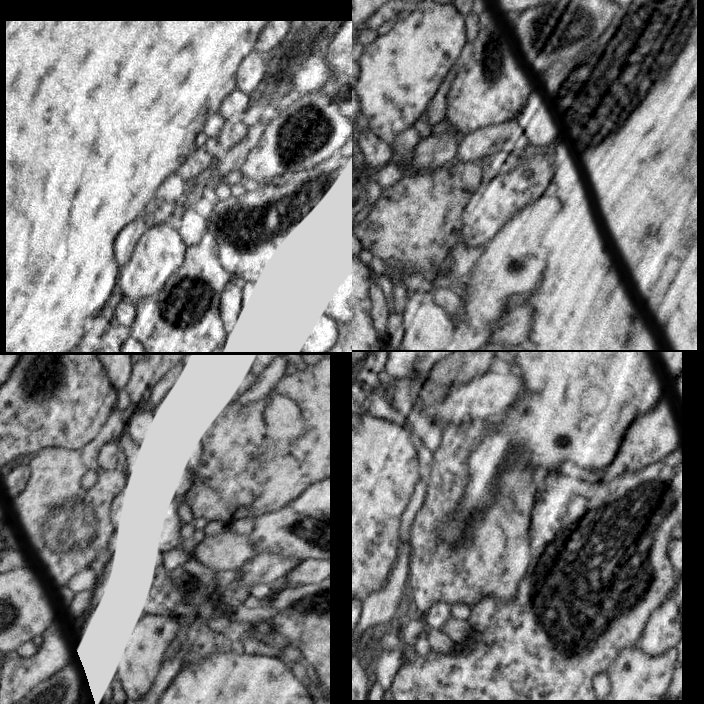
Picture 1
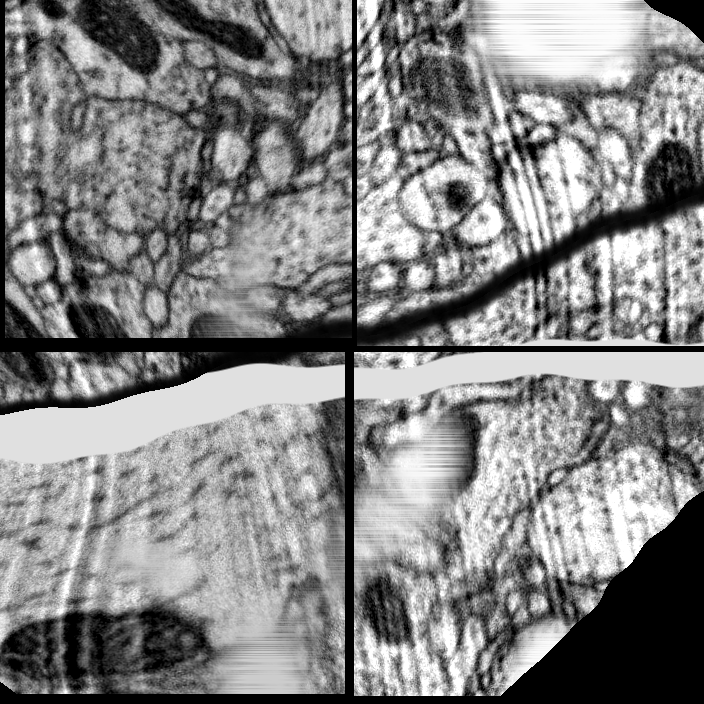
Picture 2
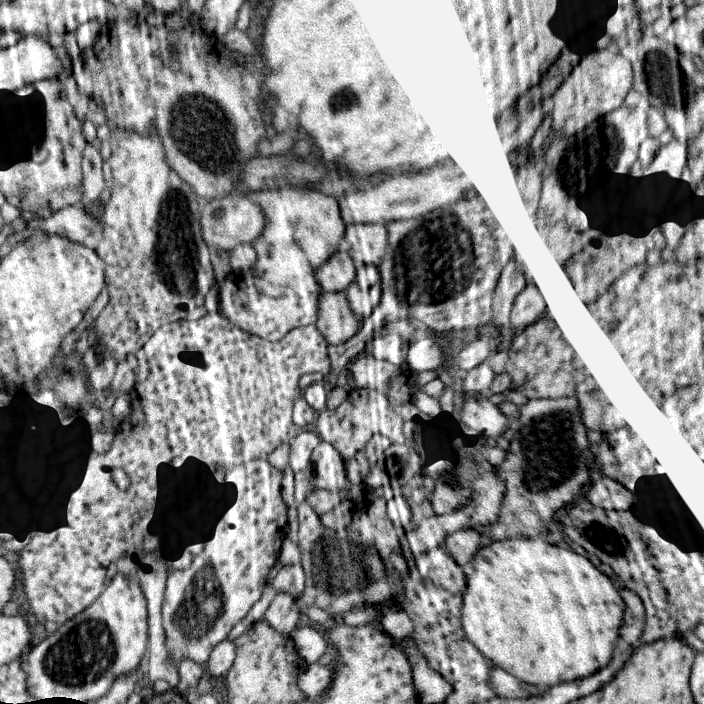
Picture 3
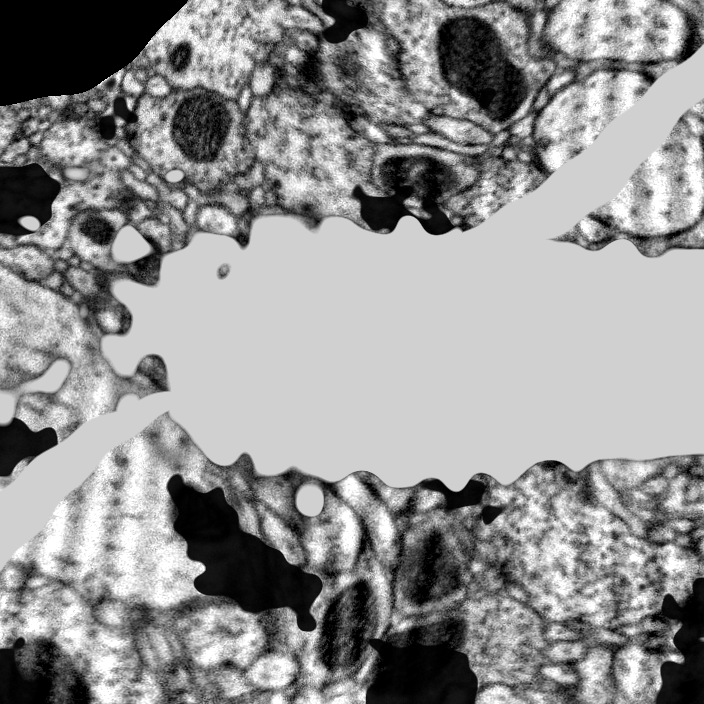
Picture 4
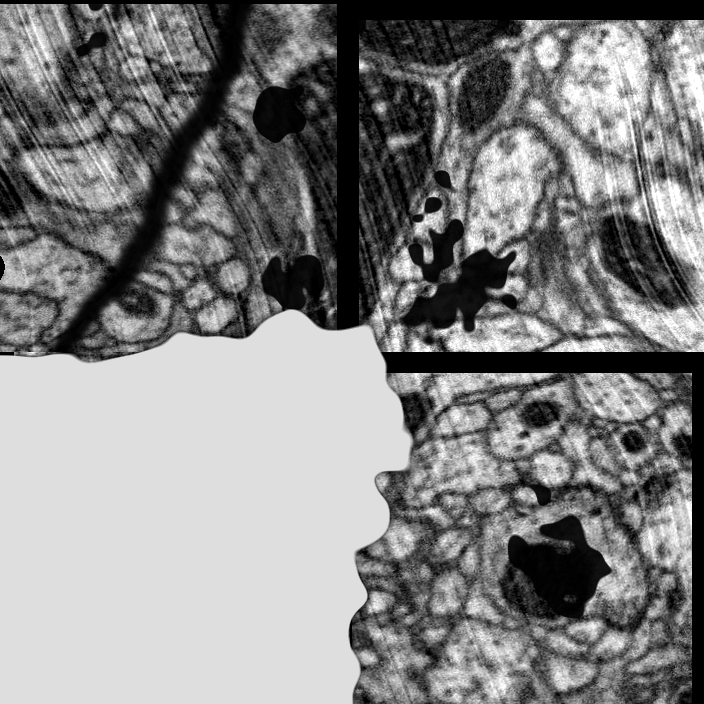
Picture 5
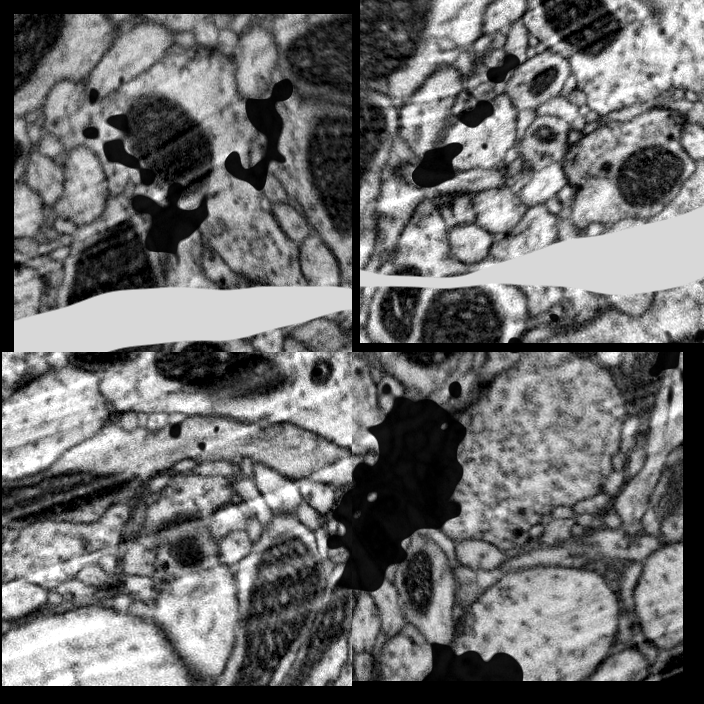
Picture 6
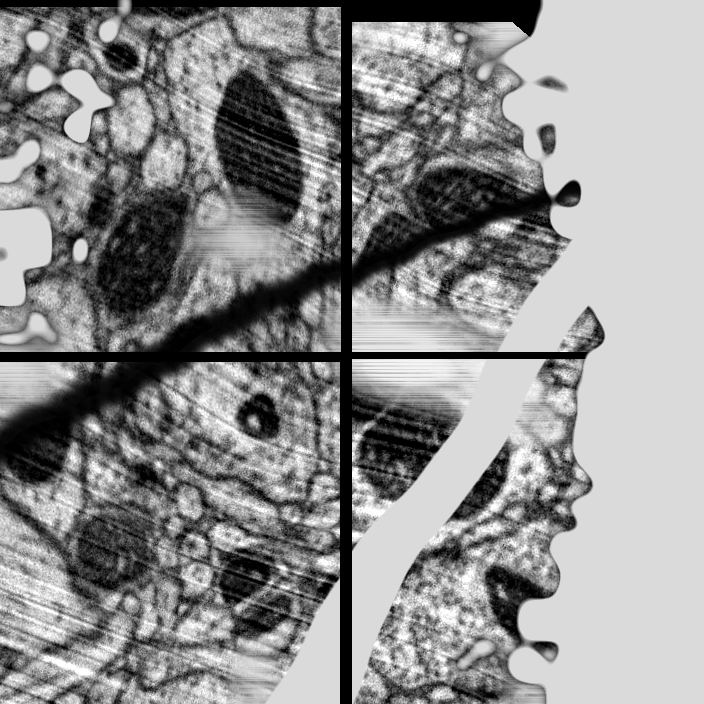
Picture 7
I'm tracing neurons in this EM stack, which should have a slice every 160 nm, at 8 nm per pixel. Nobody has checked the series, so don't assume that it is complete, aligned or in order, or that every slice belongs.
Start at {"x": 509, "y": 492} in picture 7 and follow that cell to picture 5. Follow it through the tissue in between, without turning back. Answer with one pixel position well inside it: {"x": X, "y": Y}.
{"x": 414, "y": 389}

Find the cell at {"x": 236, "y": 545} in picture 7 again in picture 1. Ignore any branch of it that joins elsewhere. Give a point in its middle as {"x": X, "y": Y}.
{"x": 664, "y": 633}

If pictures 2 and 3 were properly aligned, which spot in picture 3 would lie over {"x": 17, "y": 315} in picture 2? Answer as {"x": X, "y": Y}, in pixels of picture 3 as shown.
{"x": 679, "y": 113}

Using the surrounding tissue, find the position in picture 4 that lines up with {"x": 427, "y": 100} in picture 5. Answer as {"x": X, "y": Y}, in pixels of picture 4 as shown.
{"x": 392, "y": 606}

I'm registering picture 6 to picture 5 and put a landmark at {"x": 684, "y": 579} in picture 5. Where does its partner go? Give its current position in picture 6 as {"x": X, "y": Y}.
{"x": 673, "y": 66}

